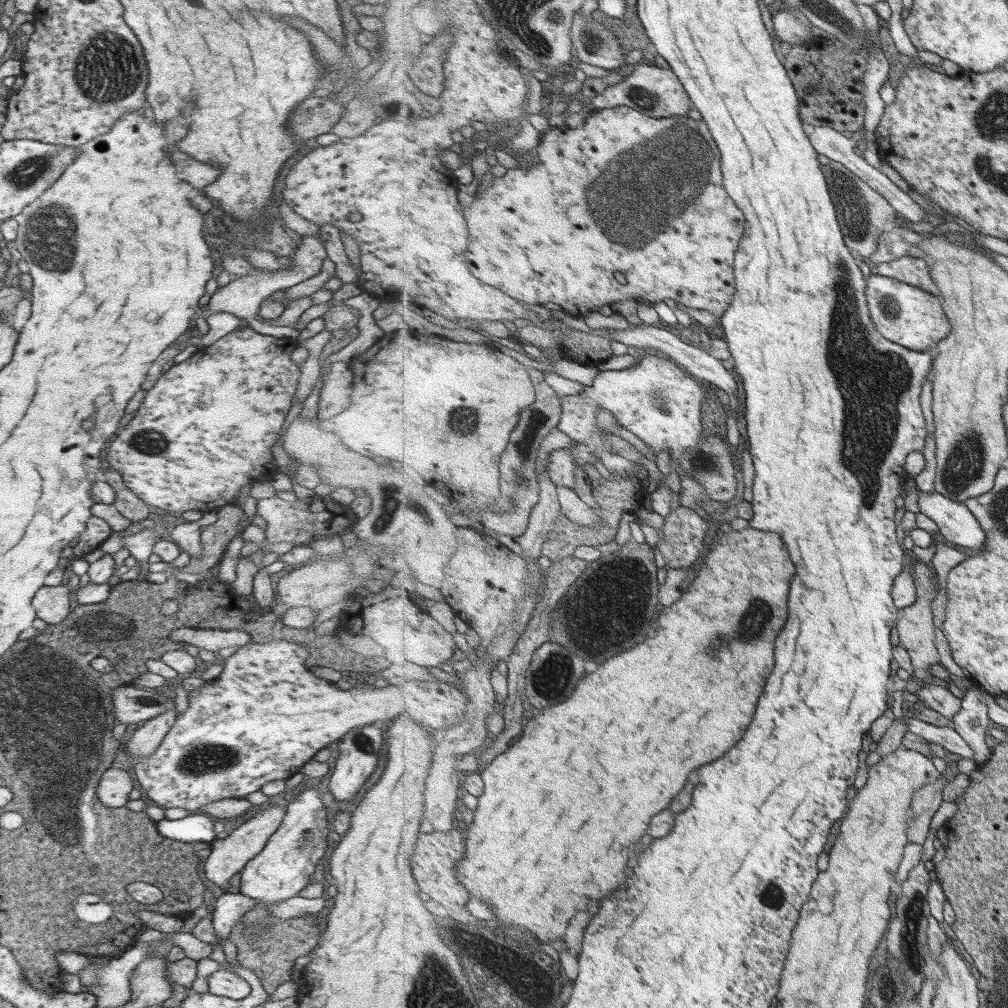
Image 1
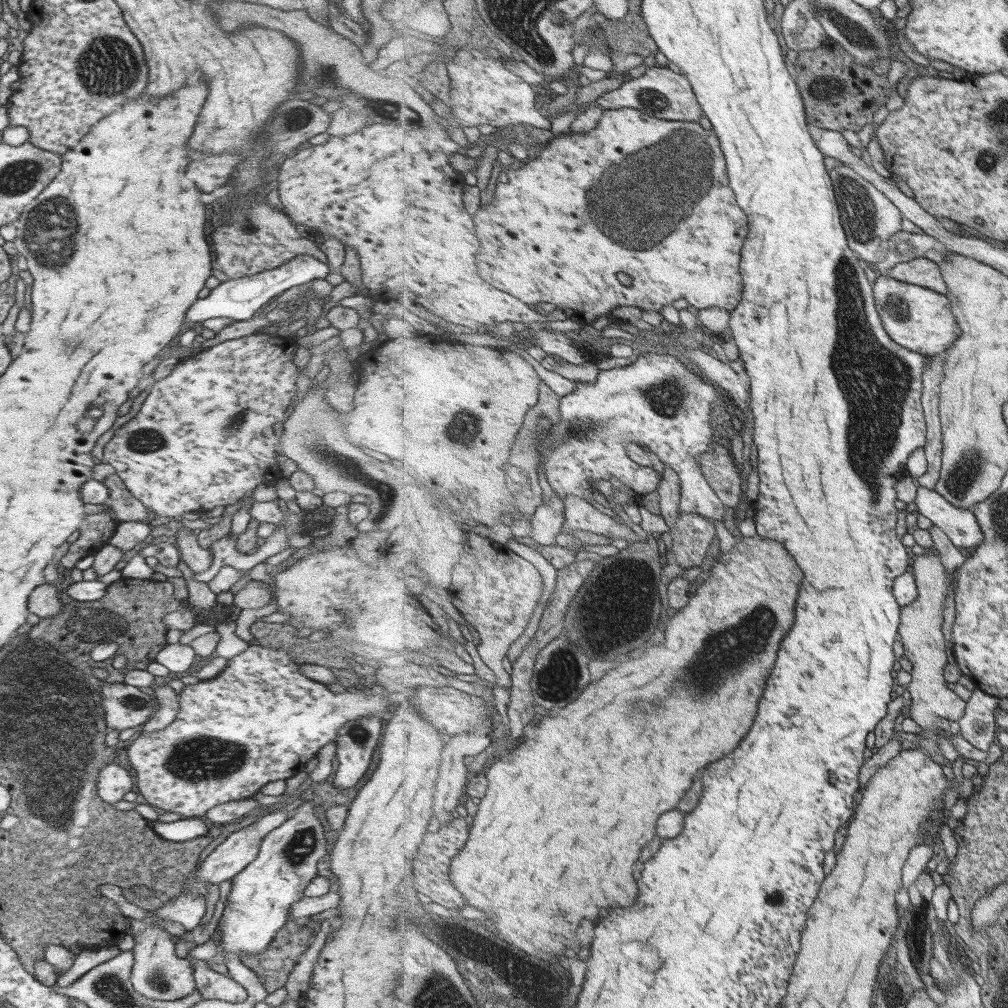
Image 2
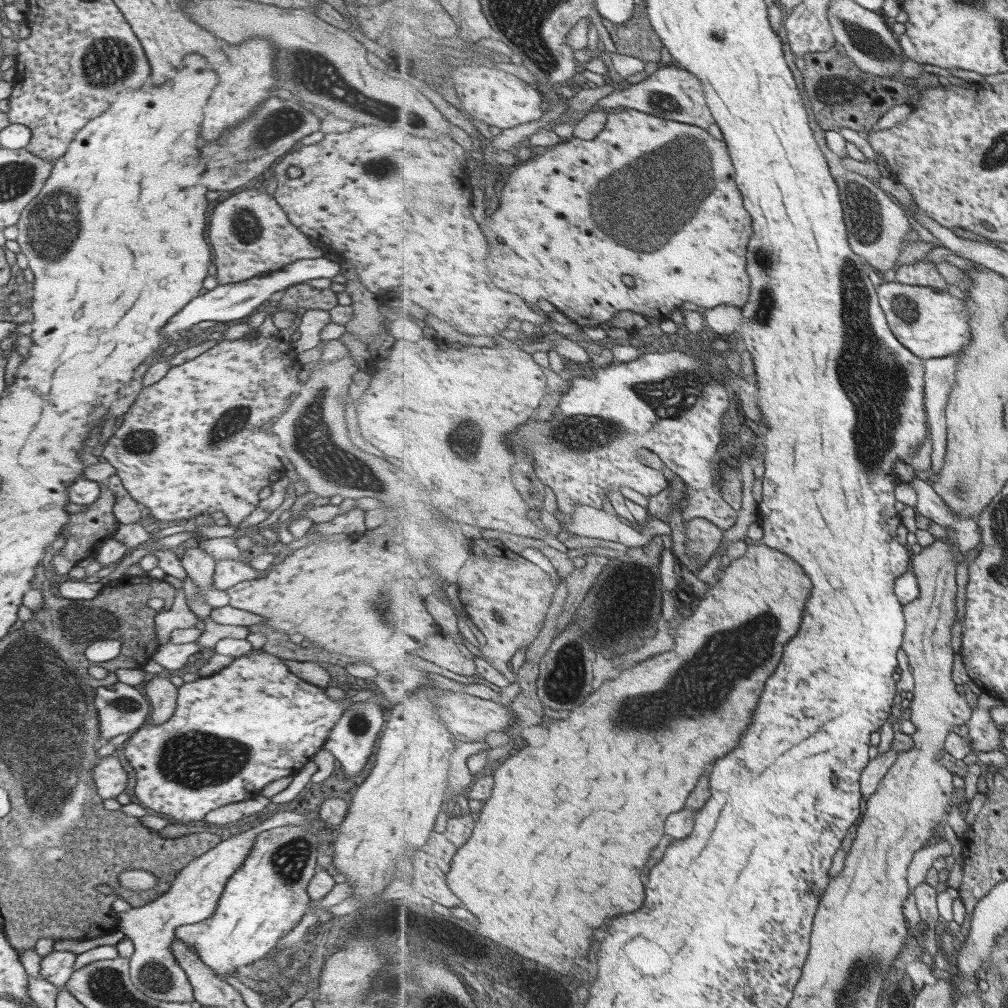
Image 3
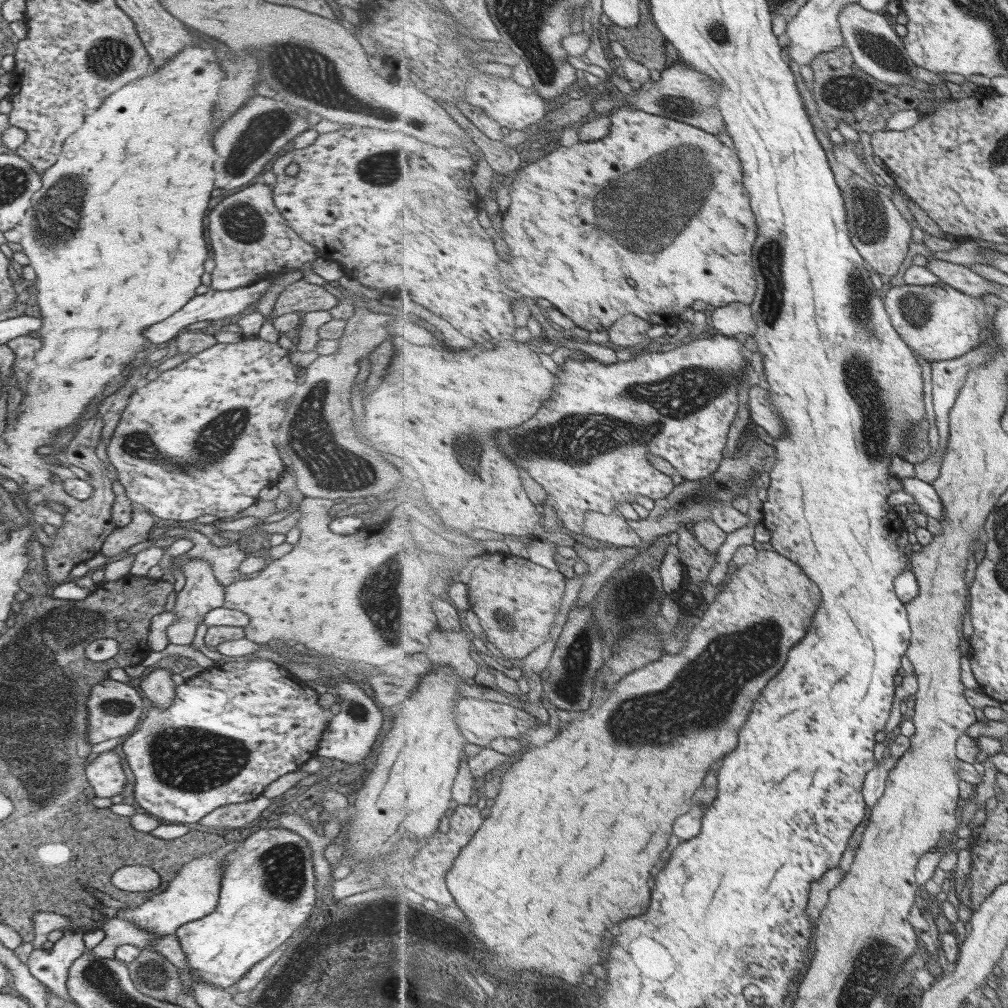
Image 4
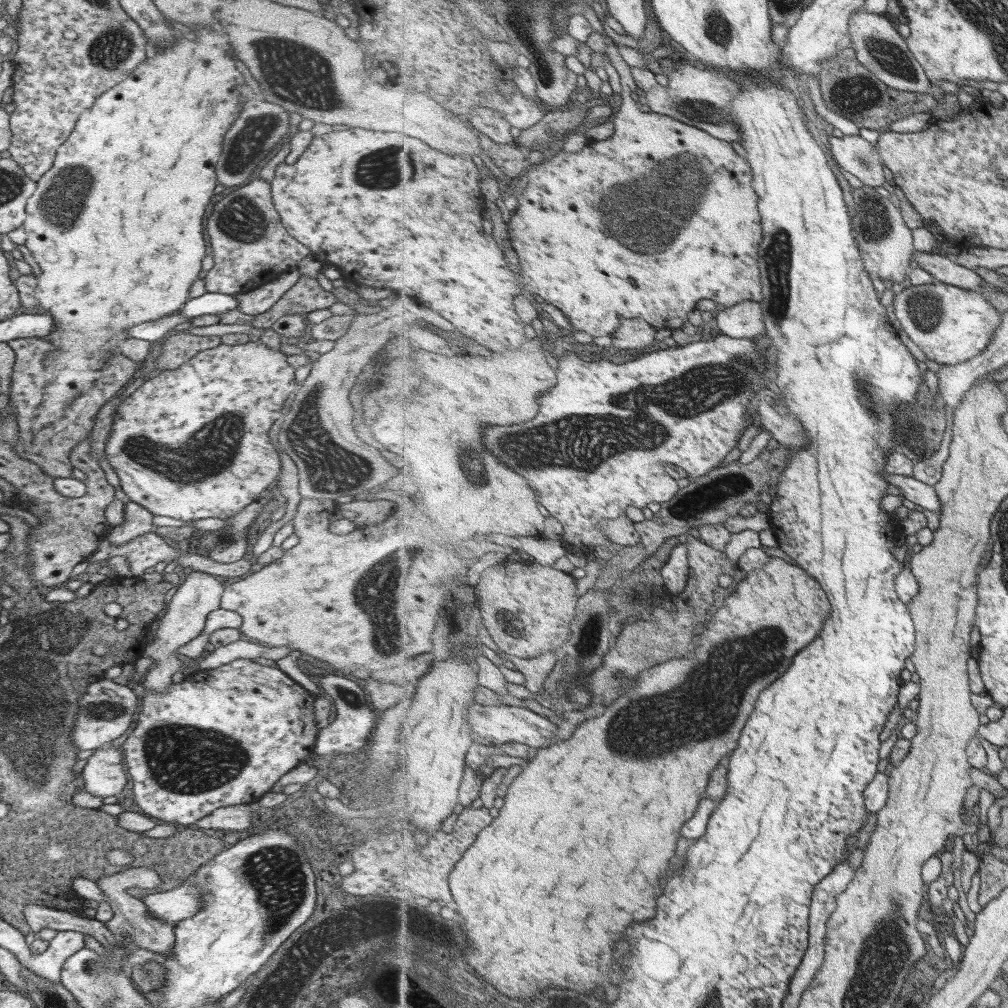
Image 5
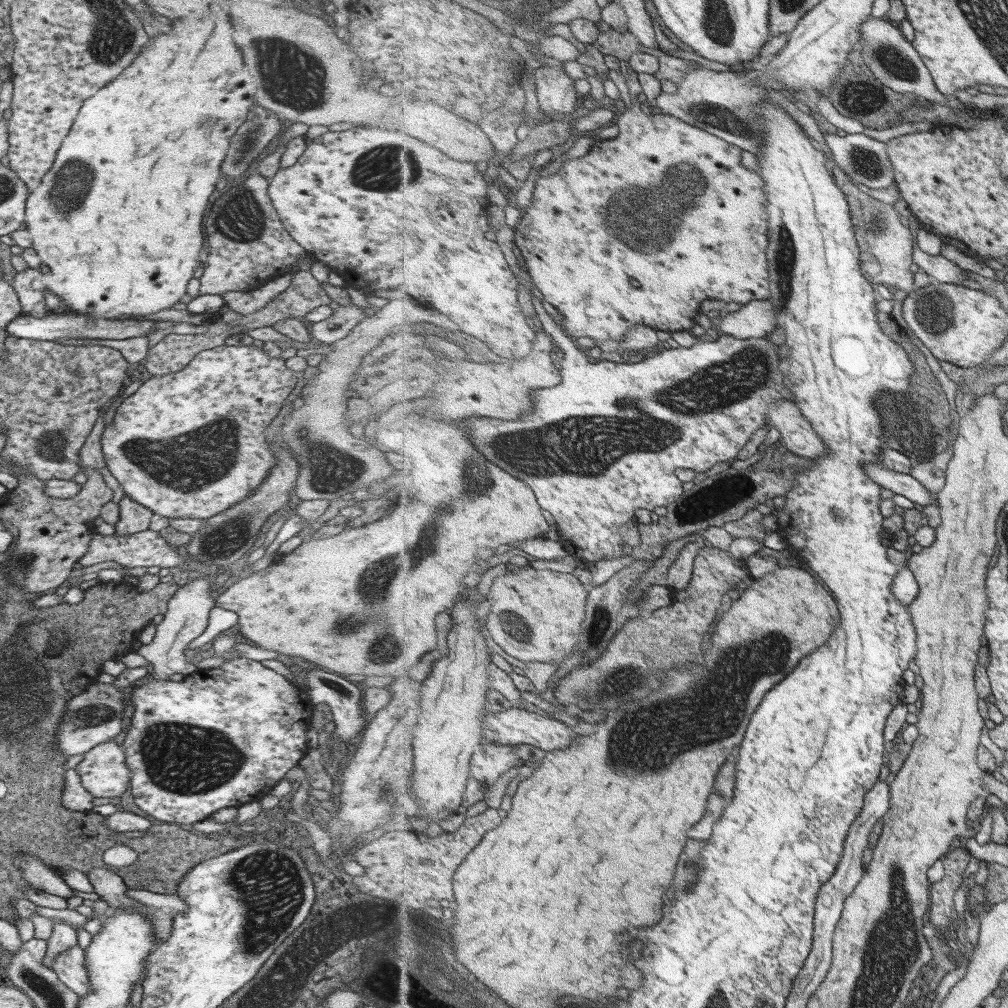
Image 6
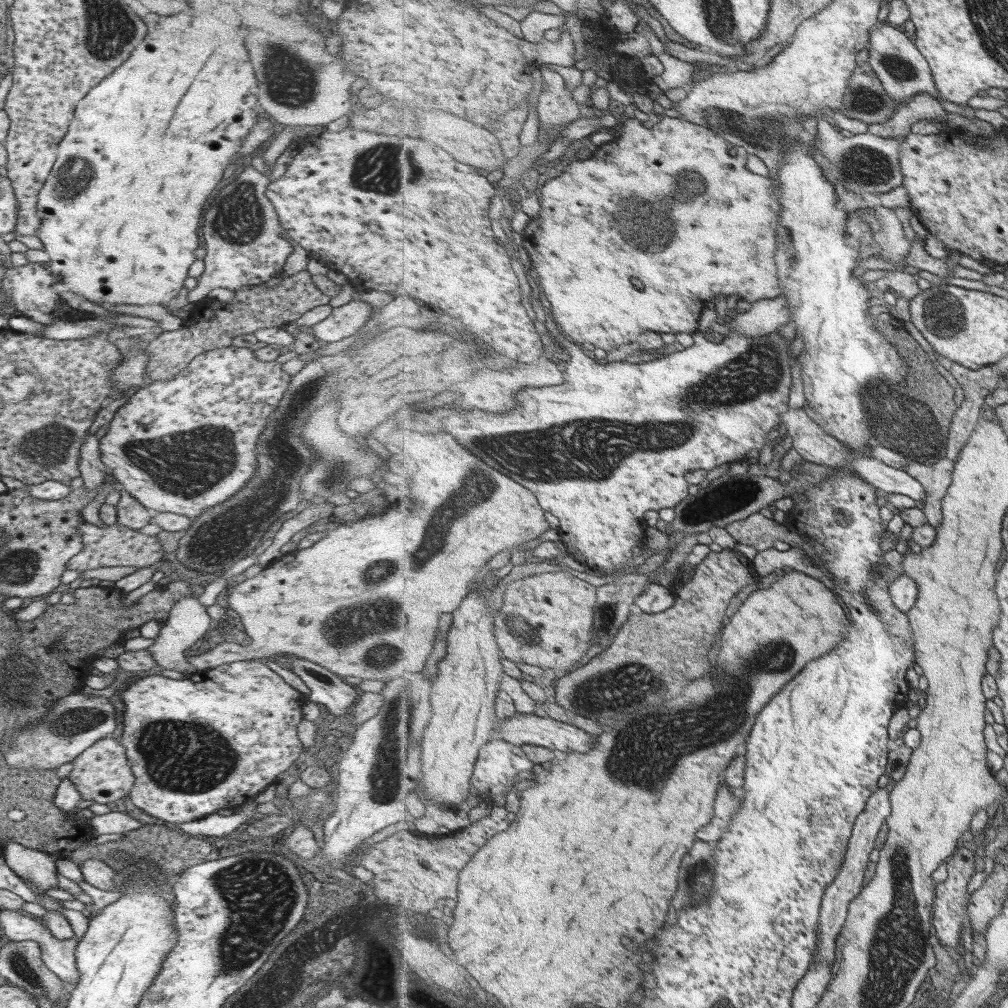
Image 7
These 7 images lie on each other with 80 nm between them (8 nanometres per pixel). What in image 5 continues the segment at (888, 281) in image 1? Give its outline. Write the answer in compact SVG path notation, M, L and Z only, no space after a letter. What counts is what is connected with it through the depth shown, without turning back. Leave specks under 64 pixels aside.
M940 281L937 284L907 286L901 293L893 297L892 304L901 329L921 348L927 358L936 361L939 365L961 364L985 352L991 344L996 330L1003 322L1003 314L979 291L959 288Z

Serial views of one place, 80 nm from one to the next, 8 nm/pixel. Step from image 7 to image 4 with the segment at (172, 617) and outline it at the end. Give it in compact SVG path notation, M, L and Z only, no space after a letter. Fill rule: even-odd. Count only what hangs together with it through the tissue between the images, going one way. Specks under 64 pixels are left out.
M202 558L185 560L182 563L181 573L183 574L183 588L177 593L175 604L171 609L177 620L165 632L169 644L189 644L204 615L213 608L222 607L224 600L224 588L219 586L219 582L213 576L212 568L206 563L206 560ZM155 666L144 673L138 684L143 694L160 709L167 708L174 695L175 683L169 678L170 672L167 667L163 670Z

